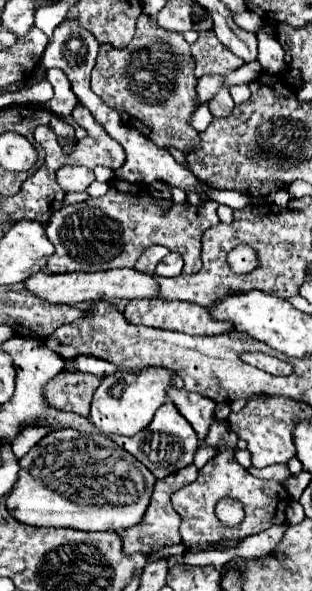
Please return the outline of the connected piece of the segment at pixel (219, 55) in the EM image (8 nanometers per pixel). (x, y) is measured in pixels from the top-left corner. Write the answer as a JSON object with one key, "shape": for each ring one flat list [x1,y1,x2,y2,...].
{"shape":[[214,31,200,33,198,41,192,45,192,57,196,61,194,73,232,73,244,65,240,57,236,57,228,47,224,47]]}

